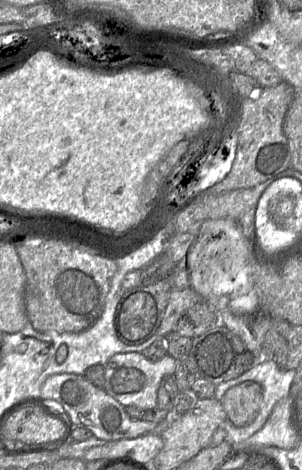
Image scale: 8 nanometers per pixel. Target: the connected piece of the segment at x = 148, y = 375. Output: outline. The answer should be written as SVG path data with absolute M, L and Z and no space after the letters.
M141 352L117 353L104 366L103 389L123 406L135 406L146 411L157 406L157 392L162 379L174 375L176 369L177 360L169 354L151 361Z

